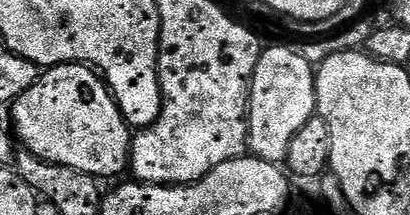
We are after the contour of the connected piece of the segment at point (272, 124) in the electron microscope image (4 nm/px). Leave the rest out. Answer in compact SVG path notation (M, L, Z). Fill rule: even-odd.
M277 44L274 48L266 47L255 66L253 81L249 87L249 147L252 155L263 158L272 164L281 164L288 157L291 138L307 126L309 119L317 110L317 77L314 65L309 65L305 56L300 56L293 48L284 48Z

